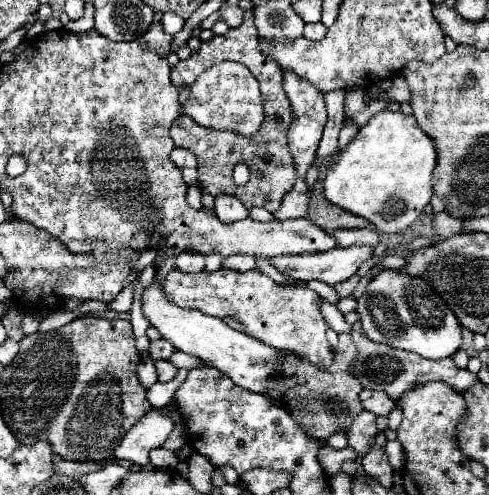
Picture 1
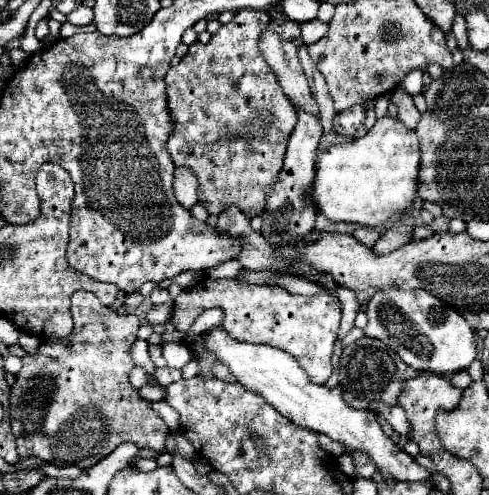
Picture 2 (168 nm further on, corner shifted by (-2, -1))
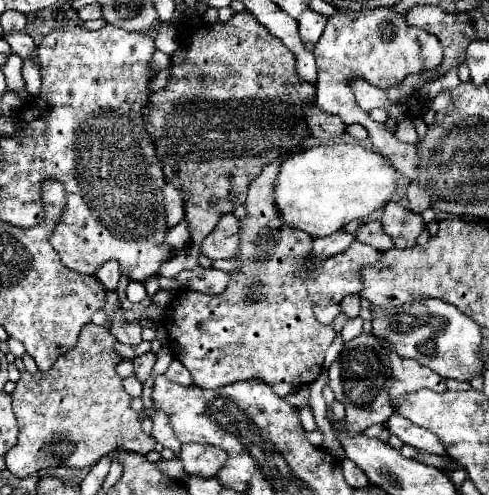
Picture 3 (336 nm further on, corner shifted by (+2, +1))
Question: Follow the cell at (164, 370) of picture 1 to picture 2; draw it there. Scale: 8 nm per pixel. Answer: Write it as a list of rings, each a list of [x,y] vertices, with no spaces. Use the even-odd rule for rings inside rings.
[[[168,366],[166,368],[158,368],[156,370],[156,380],[158,380],[160,386],[170,386],[170,384],[182,380],[182,372],[176,370],[176,368],[168,368]]]

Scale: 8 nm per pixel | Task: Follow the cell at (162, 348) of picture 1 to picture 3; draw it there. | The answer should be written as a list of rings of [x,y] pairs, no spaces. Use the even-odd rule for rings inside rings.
[[[146,352],[138,358],[132,358],[132,364],[134,364],[134,376],[140,380],[140,382],[146,382],[152,368],[154,368],[154,362],[156,362],[156,354],[152,352]]]

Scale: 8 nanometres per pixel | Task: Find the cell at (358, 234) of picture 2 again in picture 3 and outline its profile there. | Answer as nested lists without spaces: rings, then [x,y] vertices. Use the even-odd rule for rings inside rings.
[[[376,220],[376,222],[366,222],[364,226],[360,226],[356,230],[356,240],[362,242],[362,244],[370,244],[374,246],[376,250],[390,250],[394,248],[394,242],[392,238],[388,238],[388,234],[382,230],[382,222]]]

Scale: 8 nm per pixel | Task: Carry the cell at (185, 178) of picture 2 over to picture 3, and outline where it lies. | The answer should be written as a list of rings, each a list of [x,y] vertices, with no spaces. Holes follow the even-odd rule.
[[[172,184],[164,186],[164,214],[166,214],[166,226],[174,228],[184,218],[184,200],[178,194],[178,190]]]

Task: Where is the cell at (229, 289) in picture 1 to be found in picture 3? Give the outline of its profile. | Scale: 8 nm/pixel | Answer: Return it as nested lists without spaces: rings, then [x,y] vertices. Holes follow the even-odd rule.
[[[288,154],[278,156],[248,186],[246,218],[240,220],[242,250],[238,250],[238,258],[236,258],[242,264],[240,268],[232,270],[232,278],[226,290],[216,296],[206,296],[194,290],[180,290],[174,294],[174,302],[168,308],[170,314],[162,316],[162,326],[168,332],[170,348],[174,356],[190,370],[194,384],[200,388],[218,388],[218,386],[226,386],[238,380],[262,380],[274,390],[274,394],[284,398],[292,390],[314,382],[320,372],[310,372],[310,370],[314,366],[322,368],[324,352],[332,344],[336,332],[332,327],[320,324],[316,320],[312,306],[338,304],[348,294],[360,294],[364,288],[362,268],[380,264],[380,258],[382,258],[380,250],[354,242],[342,254],[336,254],[334,258],[328,258],[326,262],[322,262],[322,266],[318,266],[318,270],[314,270],[316,274],[310,274],[310,278],[294,276],[296,270],[302,270],[302,262],[310,258],[310,242],[314,242],[314,238],[310,238],[306,232],[284,226],[274,206],[272,186],[278,176],[280,162],[284,162],[286,156]]]

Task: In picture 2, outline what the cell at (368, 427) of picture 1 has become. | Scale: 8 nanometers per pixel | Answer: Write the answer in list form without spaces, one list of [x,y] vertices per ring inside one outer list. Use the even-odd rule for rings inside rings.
[[[350,452],[352,460],[355,464],[355,474],[354,476],[364,476],[364,478],[372,478],[376,468],[374,468],[374,462],[370,460],[370,456],[362,454],[362,452]]]

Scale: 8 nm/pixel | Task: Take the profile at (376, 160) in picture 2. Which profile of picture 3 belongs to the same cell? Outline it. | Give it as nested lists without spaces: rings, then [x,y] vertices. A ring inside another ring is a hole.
[[[328,144],[290,154],[274,182],[274,206],[286,226],[304,230],[312,238],[322,238],[338,232],[352,220],[368,218],[384,206],[392,192],[396,170],[390,158],[350,144]]]

